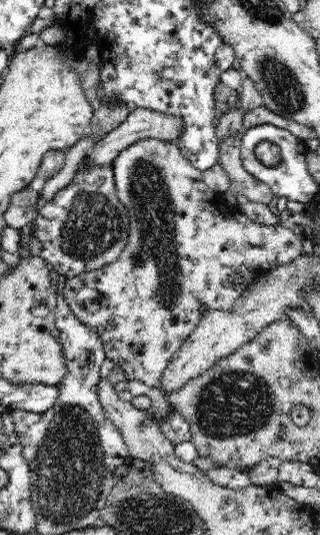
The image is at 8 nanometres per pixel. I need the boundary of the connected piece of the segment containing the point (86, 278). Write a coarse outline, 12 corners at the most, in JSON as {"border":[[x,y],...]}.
{"border":[[174,142],[111,162],[128,245],[68,279],[126,381],[304,254]]}

